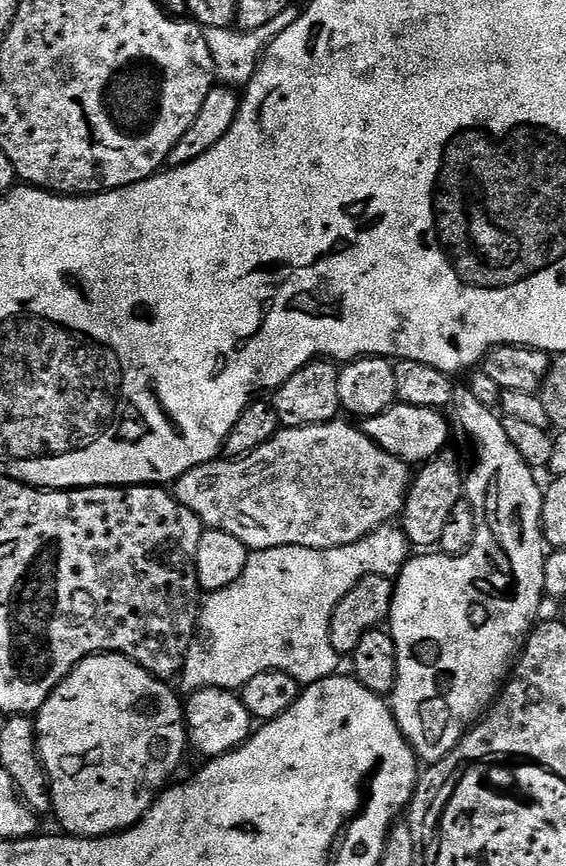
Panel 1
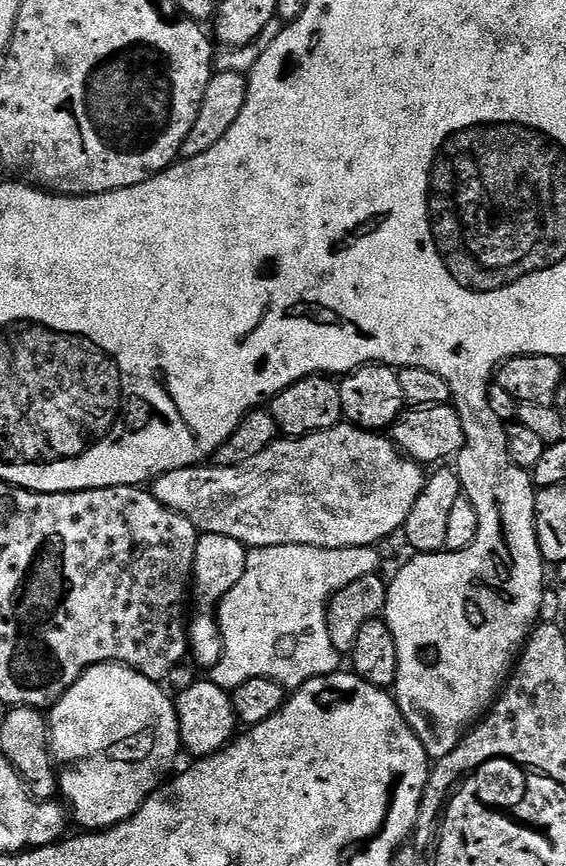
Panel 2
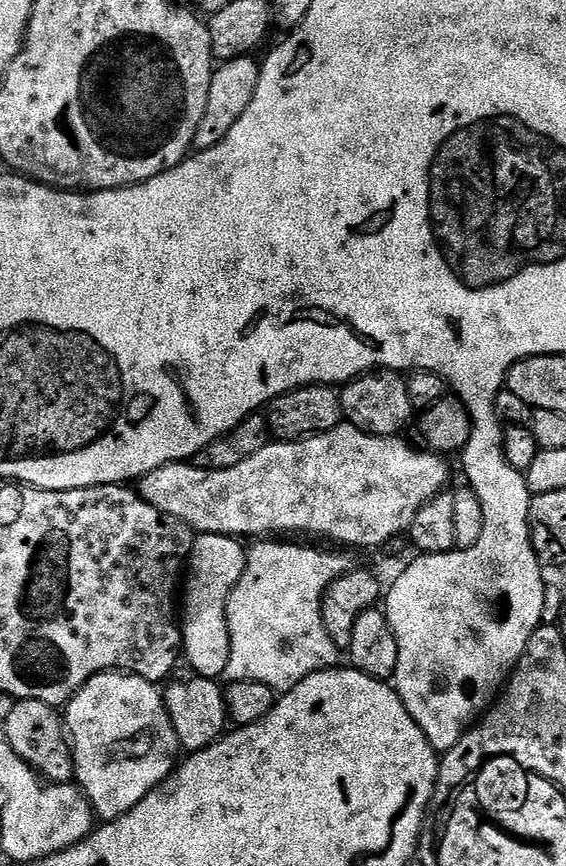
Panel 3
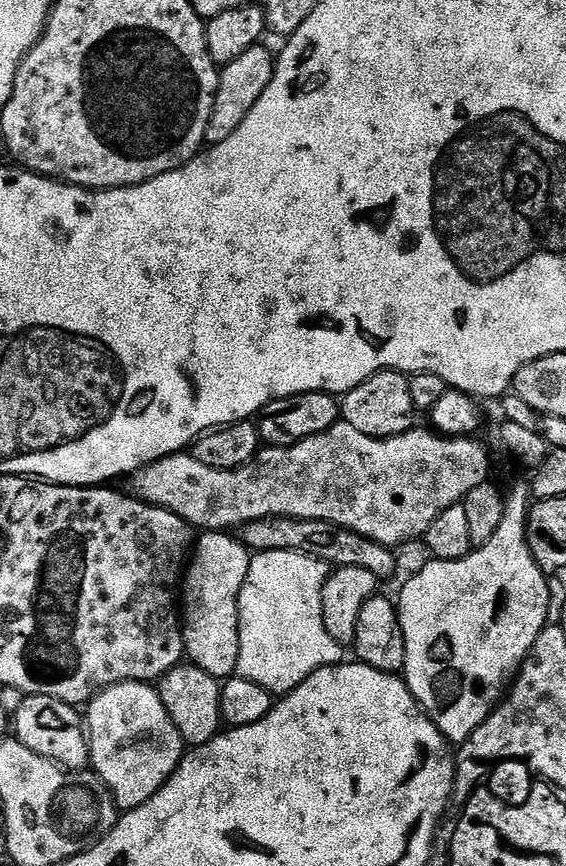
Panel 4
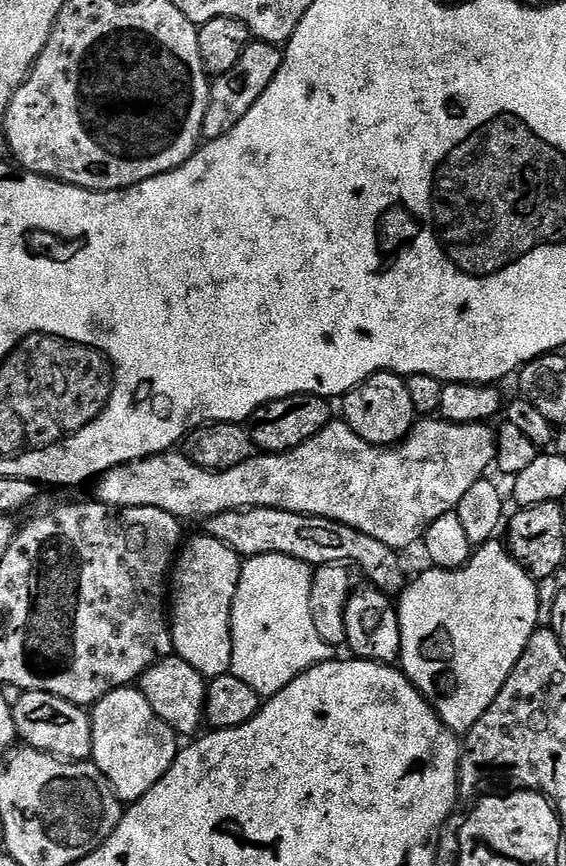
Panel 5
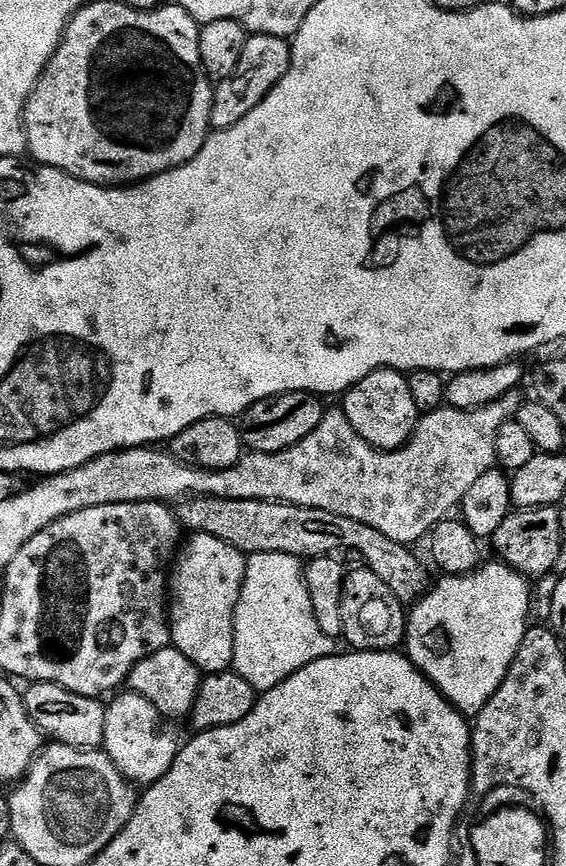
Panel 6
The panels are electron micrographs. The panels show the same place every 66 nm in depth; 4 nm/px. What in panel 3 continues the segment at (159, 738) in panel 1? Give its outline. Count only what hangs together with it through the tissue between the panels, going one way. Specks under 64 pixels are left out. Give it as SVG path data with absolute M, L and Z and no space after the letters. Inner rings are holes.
M115 670L101 672L100 675L90 678L84 683L84 687L68 701L66 711L62 716L66 725L66 732L70 737L71 743L72 740L76 743L76 752L74 748L74 780L75 783L86 793L88 799L92 801L93 813L95 813L101 821L107 822L109 820L116 820L120 816L127 814L134 806L138 806L138 802L145 796L145 794L153 792L153 790L155 790L155 788L164 780L167 780L177 767L178 759L176 760L176 752L179 753L181 751L180 739L176 737L176 731L172 725L172 720L168 717L167 712L164 711L164 697L161 689L157 687L153 681L144 680L141 676L129 674L127 672L118 672Z

